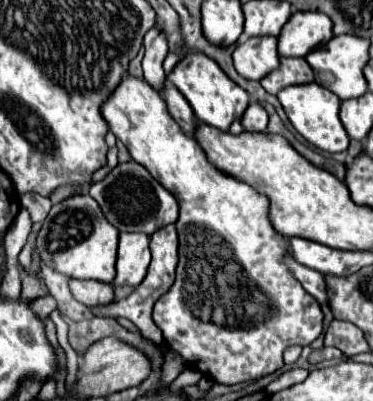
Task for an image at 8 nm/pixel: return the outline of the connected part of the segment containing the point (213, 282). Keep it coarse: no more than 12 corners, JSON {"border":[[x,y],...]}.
{"border":[[144,79],[100,107],[180,203],[152,311],[214,383],[284,367],[322,309],[268,199],[206,159]]}

